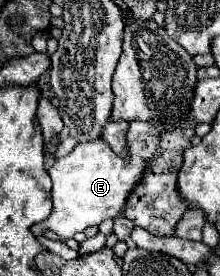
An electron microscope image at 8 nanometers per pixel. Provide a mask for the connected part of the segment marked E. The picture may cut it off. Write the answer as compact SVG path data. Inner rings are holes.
M130 123L128 129L128 145L130 145L130 161L120 159L104 141L78 143L74 151L62 159L56 159L48 169L52 179L52 213L48 219L32 225L32 235L42 237L52 231L62 241L74 237L78 231L86 231L92 225L100 225L104 219L114 217L124 209L128 193L134 189L136 181L142 177L144 161L150 159L156 151L156 141L164 133L160 125L154 123Z

